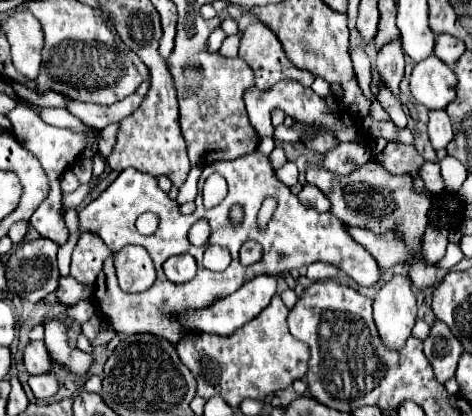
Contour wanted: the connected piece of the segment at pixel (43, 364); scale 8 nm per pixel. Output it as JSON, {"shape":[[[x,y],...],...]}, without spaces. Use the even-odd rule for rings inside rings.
{"shape":[[[31,341],[25,349],[23,363],[29,371],[29,375],[43,375],[43,373],[53,373],[53,363],[49,357],[49,351],[45,349],[43,341]]]}

